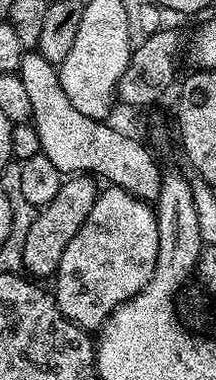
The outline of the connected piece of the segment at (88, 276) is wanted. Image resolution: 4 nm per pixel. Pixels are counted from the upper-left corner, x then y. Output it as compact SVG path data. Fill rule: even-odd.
M106 185L98 193L91 212L87 212L83 228L67 244L63 260L59 260L55 275L59 312L82 330L100 331L115 308L131 300L151 280L160 243L156 209L123 188Z

